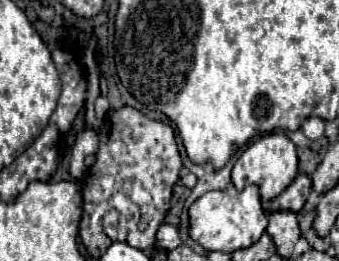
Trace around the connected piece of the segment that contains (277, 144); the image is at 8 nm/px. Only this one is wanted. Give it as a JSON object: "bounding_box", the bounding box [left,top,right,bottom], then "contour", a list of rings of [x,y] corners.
{"bounding_box":[232,133,298,201],"contour":[[[268,133],[254,141],[234,163],[232,167],[232,183],[238,191],[242,191],[246,185],[258,185],[262,191],[264,201],[276,199],[298,175],[298,155],[296,145],[284,135],[284,133]]]}

